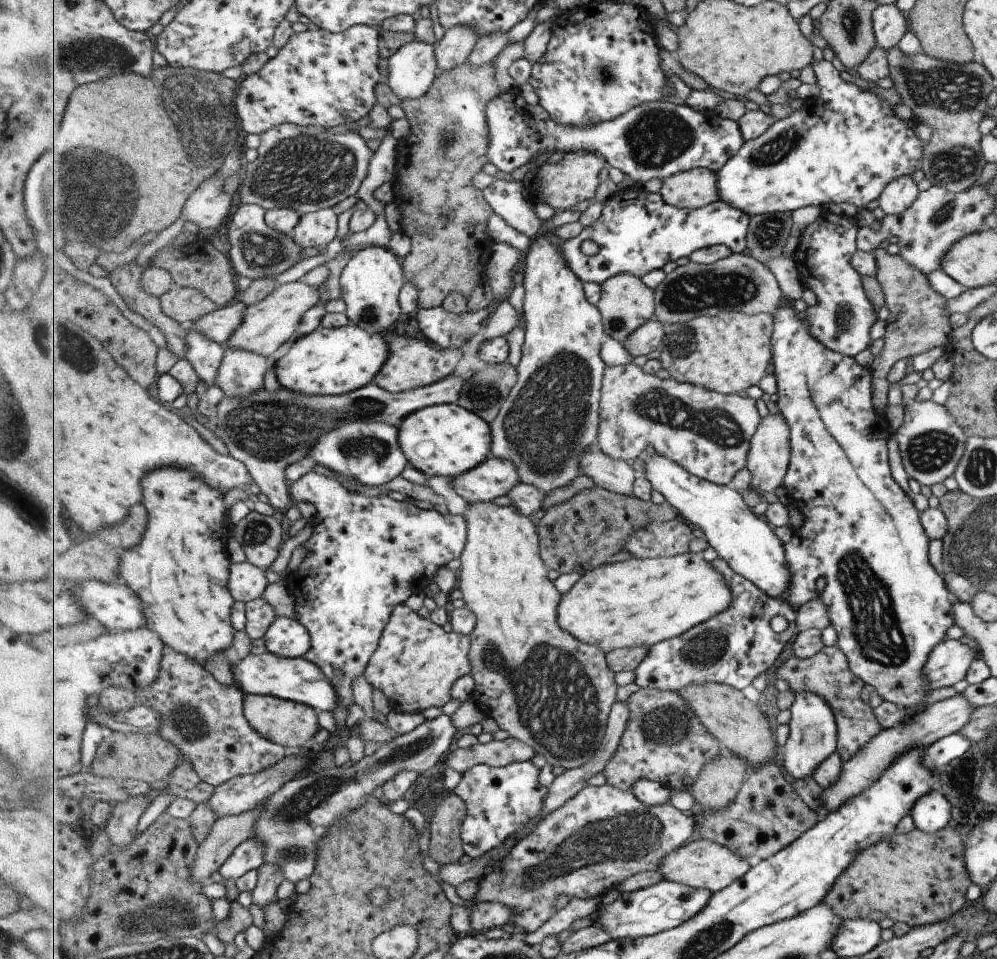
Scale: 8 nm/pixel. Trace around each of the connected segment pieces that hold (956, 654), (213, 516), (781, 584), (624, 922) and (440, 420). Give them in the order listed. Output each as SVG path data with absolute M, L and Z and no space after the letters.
M945 639L931 648L921 670L930 691L953 686L955 682L965 678L969 664L978 658L976 648L967 645L957 639Z
M171 466L171 468L163 468L163 470L155 470L153 474L149 474L143 482L143 490L145 490L145 506L149 510L149 528L147 528L147 538L139 540L139 546L131 548L131 550L121 551L121 576L119 576L120 582L125 583L131 587L131 590L135 590L141 600L143 600L143 606L145 607L147 615L147 625L149 630L154 630L155 634L158 634L163 642L167 645L173 646L175 650L179 650L181 654L187 654L189 658L195 658L201 666L205 667L207 660L215 654L215 652L227 652L229 648L233 648L233 642L235 642L235 628L231 624L231 610L233 610L233 604L235 604L234 594L231 594L230 589L230 570L231 570L231 558L227 553L227 540L231 536L232 532L227 524L231 522L225 522L227 517L227 502L223 502L223 497L227 492L225 490L219 490L215 486L207 486L207 482L203 482L203 478L199 478L199 474L193 474L191 470L187 470L187 466Z
M656 451L651 457L643 455L642 459L645 464L643 476L651 482L654 490L677 510L682 520L702 530L719 557L729 562L737 574L754 582L771 597L787 598L793 584L793 574L787 562L786 544L779 540L774 527L764 516L751 512L741 491L703 480Z
M661 880L644 889L624 892L620 899L611 904L601 903L593 914L591 913L591 927L601 926L613 936L613 940L659 934L691 920L709 904L711 896L713 894L709 890L695 890L683 884Z
M458 404L433 405L403 418L399 444L413 468L426 475L458 477L482 465L492 456L492 430L478 414Z

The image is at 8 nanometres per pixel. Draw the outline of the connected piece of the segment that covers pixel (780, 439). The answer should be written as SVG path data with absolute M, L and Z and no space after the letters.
M780 412L767 414L759 425L758 432L752 439L750 461L747 469L752 474L751 484L756 493L773 492L779 486L784 486L786 474L791 466L791 424Z

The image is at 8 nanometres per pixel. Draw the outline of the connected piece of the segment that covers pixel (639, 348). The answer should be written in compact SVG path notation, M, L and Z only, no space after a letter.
M651 320L641 326L623 342L623 348L629 350L633 358L647 356L657 349L661 349L663 338L666 337L665 324L659 320Z

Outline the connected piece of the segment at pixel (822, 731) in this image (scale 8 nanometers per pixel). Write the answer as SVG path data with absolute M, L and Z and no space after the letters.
M797 693L790 709L792 712L790 735L787 744L781 748L781 764L792 781L803 780L811 777L814 770L837 748L837 722L830 703L825 698L819 698L819 694Z

